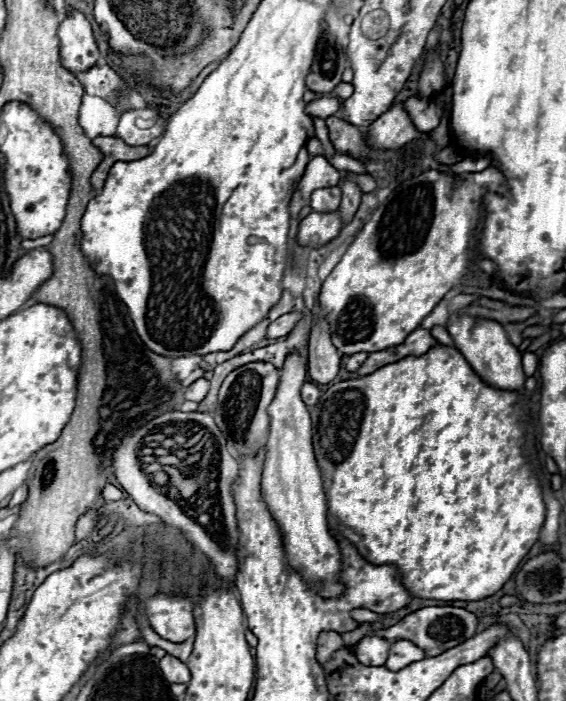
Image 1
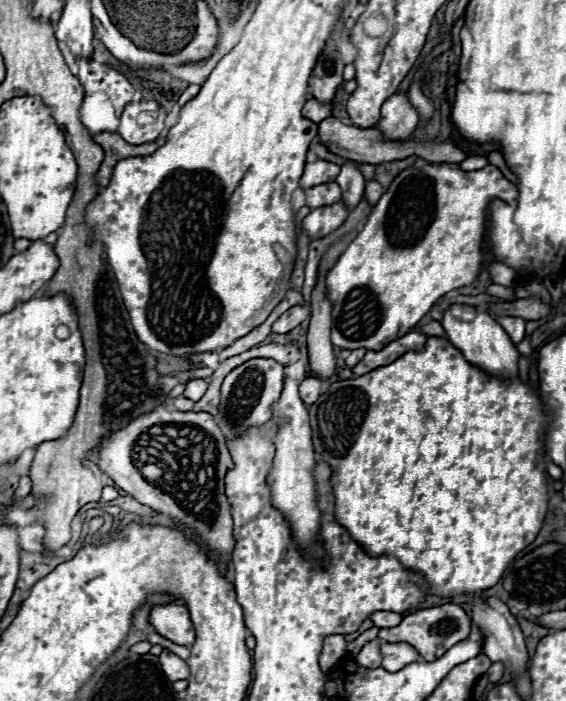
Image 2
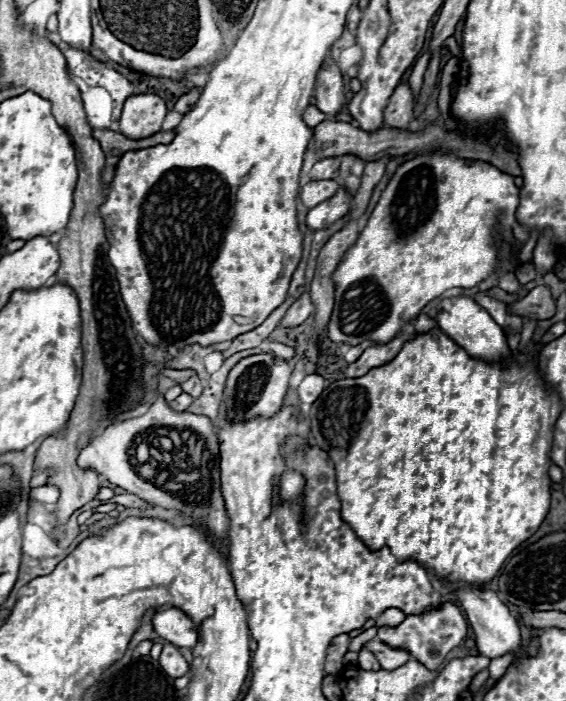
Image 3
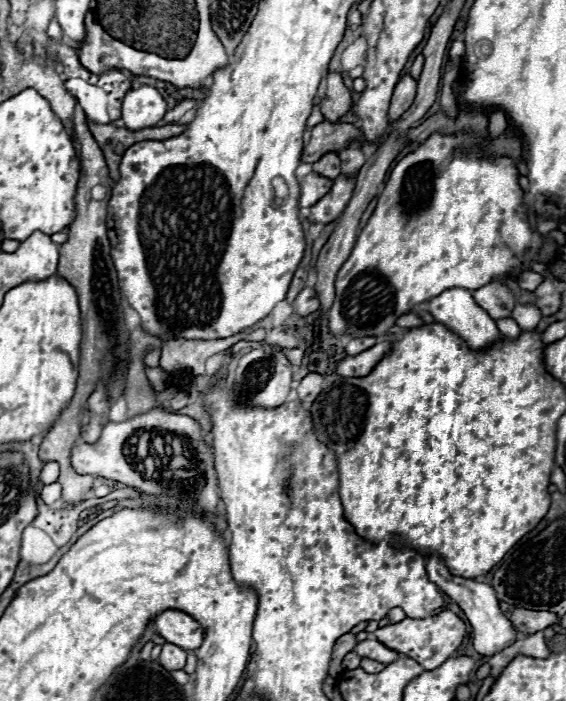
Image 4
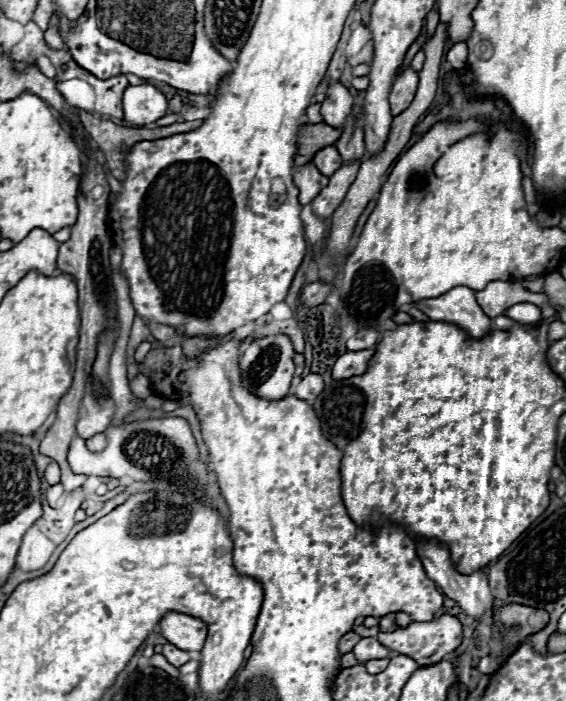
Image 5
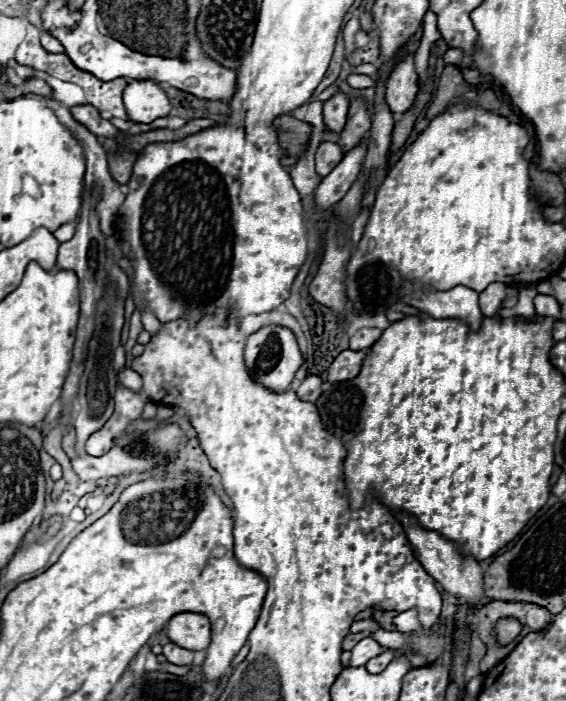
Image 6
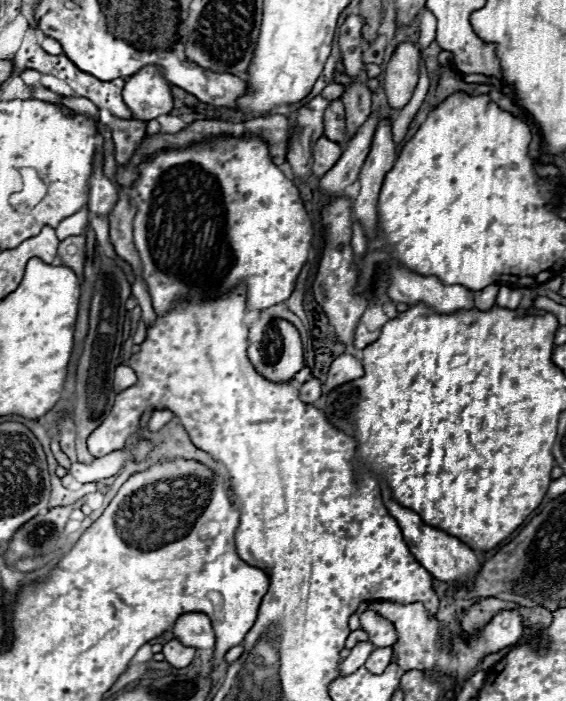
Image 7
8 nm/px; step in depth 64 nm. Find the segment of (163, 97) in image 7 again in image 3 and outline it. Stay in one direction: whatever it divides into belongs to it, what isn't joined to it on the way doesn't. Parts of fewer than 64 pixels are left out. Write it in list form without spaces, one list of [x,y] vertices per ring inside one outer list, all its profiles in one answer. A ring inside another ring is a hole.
[[[156,94],[130,96],[122,110],[120,132],[130,140],[148,138],[160,132],[166,112],[168,112],[166,104]]]

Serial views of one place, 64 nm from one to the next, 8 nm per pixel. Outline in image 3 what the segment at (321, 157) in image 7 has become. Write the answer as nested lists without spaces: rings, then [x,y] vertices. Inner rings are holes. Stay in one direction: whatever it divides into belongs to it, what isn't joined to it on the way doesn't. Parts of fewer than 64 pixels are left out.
[[[324,158],[312,166],[312,170],[308,172],[308,178],[310,180],[334,180],[338,168],[340,168],[338,158]]]

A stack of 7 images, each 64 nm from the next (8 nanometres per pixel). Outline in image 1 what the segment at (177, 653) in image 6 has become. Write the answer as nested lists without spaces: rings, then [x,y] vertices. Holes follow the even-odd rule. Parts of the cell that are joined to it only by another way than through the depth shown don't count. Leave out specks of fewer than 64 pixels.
[[[164,656],[160,660],[160,668],[162,668],[162,674],[168,684],[186,684],[190,680],[190,672],[188,672],[186,664],[180,662],[178,658]]]

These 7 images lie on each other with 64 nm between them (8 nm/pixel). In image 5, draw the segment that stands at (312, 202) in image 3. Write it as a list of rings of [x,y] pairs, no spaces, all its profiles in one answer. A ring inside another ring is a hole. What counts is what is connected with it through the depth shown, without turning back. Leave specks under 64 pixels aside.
[[[308,162],[306,170],[294,174],[294,182],[296,182],[296,186],[300,188],[300,204],[306,206],[306,204],[310,204],[310,202],[320,194],[320,190],[328,184],[328,178],[322,176],[322,174],[314,168],[312,162]]]

